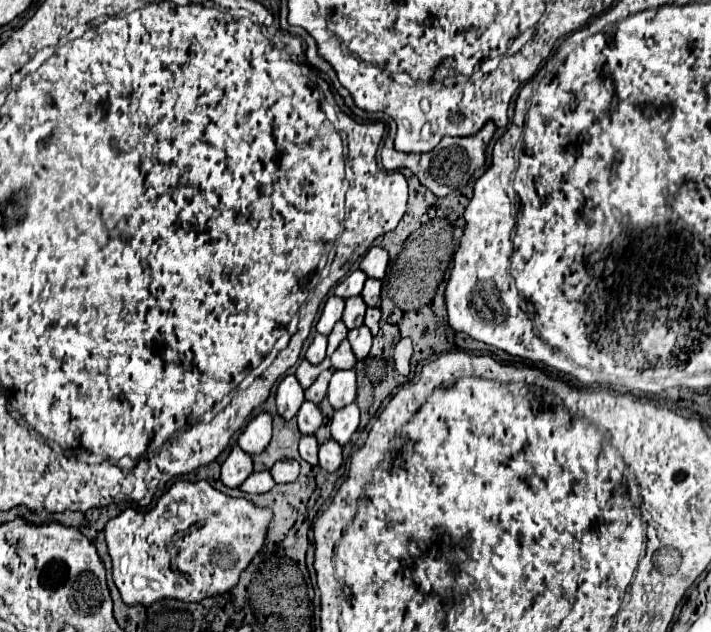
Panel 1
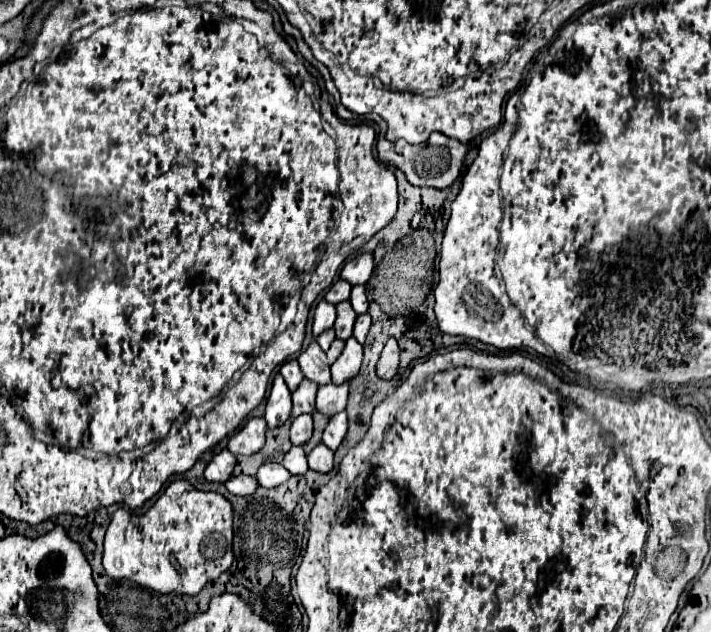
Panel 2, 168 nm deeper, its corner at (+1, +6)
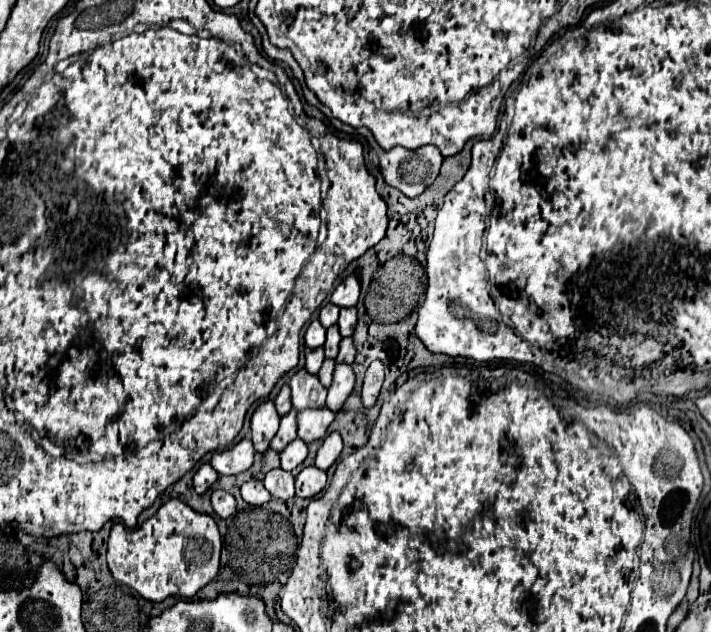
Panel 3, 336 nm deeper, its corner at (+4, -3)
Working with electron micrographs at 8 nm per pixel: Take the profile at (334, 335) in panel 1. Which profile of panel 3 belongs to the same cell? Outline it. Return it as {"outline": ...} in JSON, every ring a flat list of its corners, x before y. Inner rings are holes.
{"outline":[[305,348,305,368,307,368,307,372,311,372,311,374,319,372,323,360,325,360,325,350,323,348,317,348,317,350]]}

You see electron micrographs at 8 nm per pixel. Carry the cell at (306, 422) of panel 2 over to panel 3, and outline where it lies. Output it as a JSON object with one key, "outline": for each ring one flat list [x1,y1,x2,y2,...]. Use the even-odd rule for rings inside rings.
{"outline":[[295,438,281,452,281,468,283,470,295,470,299,464,303,464,305,458,307,458,307,444,301,442,301,438]]}

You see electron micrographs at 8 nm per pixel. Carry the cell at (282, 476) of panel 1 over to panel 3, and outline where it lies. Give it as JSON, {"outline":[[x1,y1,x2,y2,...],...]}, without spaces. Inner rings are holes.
{"outline":[[249,480,241,486,241,496,245,502,253,504,253,506,261,506,265,502,269,502,269,492,265,490,265,486,261,486,261,480]]}

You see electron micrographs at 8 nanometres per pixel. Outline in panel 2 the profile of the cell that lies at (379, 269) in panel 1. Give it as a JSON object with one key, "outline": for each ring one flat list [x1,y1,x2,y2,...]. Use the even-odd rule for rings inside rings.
{"outline":[[360,253,356,259,348,261,344,269,340,271,340,279,348,281,350,285,366,285,368,279,372,277,374,269,374,259,370,253]]}

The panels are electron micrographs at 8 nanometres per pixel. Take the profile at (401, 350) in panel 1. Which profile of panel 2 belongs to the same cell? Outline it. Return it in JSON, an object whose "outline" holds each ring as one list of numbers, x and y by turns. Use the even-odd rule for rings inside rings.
{"outline":[[388,339,376,365,376,375,380,379,392,379,398,373,398,355,400,355,400,349,396,339]]}

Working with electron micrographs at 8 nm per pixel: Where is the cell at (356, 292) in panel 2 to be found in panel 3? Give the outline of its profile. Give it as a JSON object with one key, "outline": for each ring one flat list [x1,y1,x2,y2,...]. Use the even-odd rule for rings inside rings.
{"outline":[[351,306,351,308,341,310,337,324,339,324,341,336,351,336,355,332,355,326,357,326,357,308]]}

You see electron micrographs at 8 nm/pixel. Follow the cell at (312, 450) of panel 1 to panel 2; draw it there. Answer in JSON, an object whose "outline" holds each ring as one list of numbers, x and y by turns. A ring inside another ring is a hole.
{"outline":[[292,447,286,455,282,465,290,471,290,475,304,475,308,471,308,463,306,463,306,453,302,447]]}

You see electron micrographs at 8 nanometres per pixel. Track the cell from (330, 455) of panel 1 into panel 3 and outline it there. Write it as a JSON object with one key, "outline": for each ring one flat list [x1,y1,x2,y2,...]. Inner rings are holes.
{"outline":[[305,466,295,480,295,488,297,488,297,496,301,498,313,498,317,496,327,484,327,476,323,470,317,470,315,466]]}

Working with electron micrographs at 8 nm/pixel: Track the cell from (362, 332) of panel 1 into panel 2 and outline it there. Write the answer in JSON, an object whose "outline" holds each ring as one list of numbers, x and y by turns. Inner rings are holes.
{"outline":[[348,339,342,355,332,365,332,383,342,385,346,381,352,381,362,365,362,345,356,339]]}

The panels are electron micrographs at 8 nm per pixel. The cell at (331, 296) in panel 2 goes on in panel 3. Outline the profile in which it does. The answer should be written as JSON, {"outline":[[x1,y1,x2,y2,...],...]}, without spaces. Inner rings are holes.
{"outline":[[327,302,321,310,319,310,319,322,327,328,329,324,333,326,335,322,337,322,337,314,339,314,339,308,337,306,333,306,331,302]]}

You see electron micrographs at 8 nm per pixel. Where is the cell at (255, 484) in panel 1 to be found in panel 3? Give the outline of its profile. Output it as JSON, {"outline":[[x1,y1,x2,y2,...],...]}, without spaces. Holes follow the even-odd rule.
{"outline":[[213,490,213,494,211,494,211,504,213,504,213,510,215,510,221,518,231,516,231,514,235,512,235,508,237,508,237,502,235,502,233,494,227,492,227,490]]}

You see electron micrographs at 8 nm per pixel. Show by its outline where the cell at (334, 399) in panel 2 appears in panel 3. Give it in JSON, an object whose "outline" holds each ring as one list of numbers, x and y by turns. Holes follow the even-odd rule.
{"outline":[[323,406,321,410,303,410,297,416,297,422,299,422,297,436,307,444,313,440,319,440,327,434,327,428,333,422,333,418,335,418,335,412,331,412,327,406]]}

